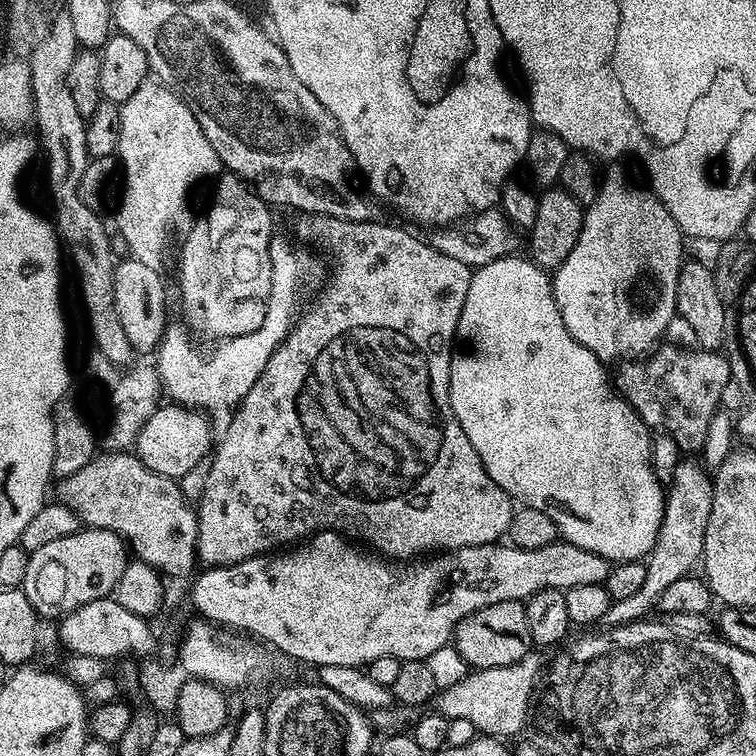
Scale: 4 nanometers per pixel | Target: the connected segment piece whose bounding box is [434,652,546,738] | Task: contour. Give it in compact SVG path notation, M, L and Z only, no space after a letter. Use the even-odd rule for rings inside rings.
M529 652L510 666L469 671L461 682L456 682L454 686L439 691L434 700L435 709L449 720L463 718L466 722L473 723L477 733L497 738L509 738L508 736L518 733L523 725L524 727L527 725L532 704L530 692L535 691L545 662L546 660L543 660L540 655Z

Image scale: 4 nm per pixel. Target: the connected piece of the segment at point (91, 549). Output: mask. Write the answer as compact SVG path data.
M84 526L79 532L66 534L66 538L58 538L55 542L49 542L46 546L41 546L40 549L30 553L22 591L26 594L30 606L34 606L37 617L49 616L56 622L71 612L77 612L90 602L111 597L129 561L130 549L121 536L110 530Z

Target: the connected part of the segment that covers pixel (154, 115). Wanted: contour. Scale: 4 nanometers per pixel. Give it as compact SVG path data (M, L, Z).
M159 82L138 86L131 98L120 105L118 160L119 156L124 163L124 197L116 212L116 228L131 259L159 269L168 231L188 208L188 191L203 176L215 177L222 168L220 159L202 134L198 118L190 114L190 106Z

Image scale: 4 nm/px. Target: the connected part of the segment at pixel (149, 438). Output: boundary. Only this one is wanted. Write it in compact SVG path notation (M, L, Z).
M168 402L168 405L166 404L157 407L156 412L150 414L150 418L142 426L142 430L138 434L134 445L134 452L135 455L140 457L140 461L150 470L154 470L163 476L179 478L184 476L188 470L194 469L194 466L201 461L202 457L209 455L213 451L214 436L212 440L212 431L214 431L214 428L205 413L183 407L175 402Z

